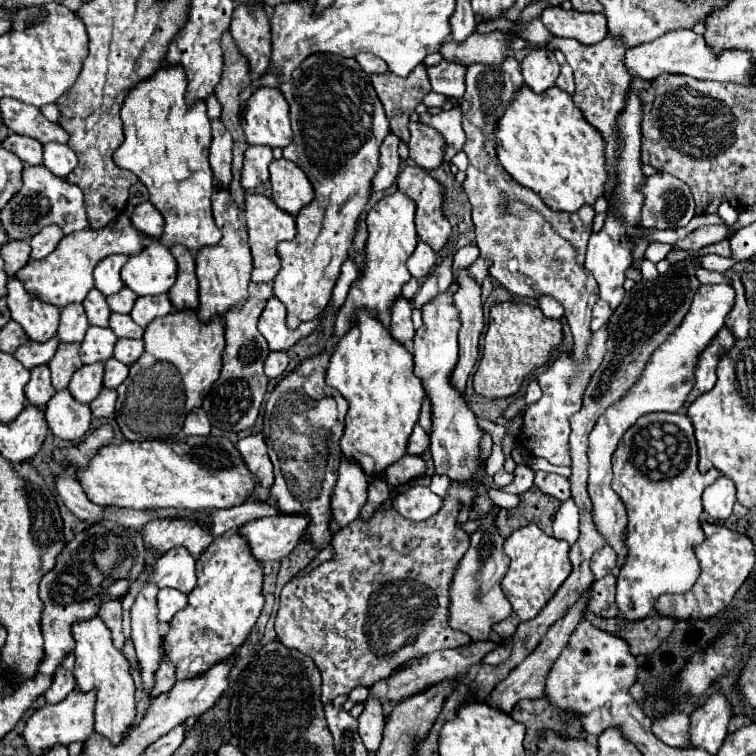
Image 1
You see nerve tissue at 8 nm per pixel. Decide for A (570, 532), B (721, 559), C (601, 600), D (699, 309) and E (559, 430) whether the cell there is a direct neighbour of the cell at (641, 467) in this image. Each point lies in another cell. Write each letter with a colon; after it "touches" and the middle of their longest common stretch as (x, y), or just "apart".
A: apart
B: touches (697, 576)
C: touches (615, 595)
D: touches (612, 479)
E: apart

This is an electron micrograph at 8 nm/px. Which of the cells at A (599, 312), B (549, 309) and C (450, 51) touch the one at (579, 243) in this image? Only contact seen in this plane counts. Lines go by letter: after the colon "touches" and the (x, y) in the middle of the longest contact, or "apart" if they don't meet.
A: touches (590, 315)
B: touches (554, 300)
C: touches (488, 63)

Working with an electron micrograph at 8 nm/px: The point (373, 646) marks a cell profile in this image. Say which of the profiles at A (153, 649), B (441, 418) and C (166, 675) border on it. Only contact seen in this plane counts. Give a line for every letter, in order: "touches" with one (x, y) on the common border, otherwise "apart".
A: apart
B: touches (461, 482)
C: apart

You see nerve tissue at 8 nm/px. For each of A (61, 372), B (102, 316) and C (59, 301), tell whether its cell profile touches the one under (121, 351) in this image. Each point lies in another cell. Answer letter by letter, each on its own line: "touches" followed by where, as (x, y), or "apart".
A: apart
B: apart
C: apart

